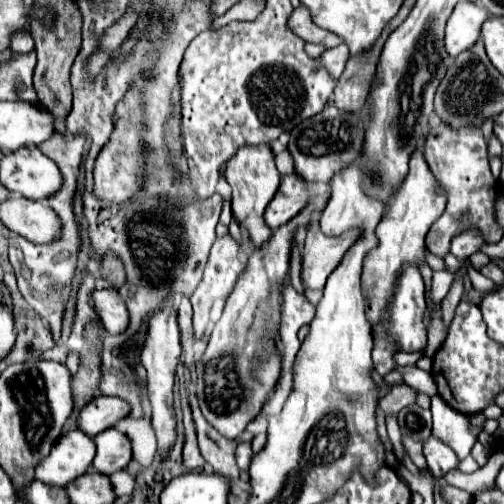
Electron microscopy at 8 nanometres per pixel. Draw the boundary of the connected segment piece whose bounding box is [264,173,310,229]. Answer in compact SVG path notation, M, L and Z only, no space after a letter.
M296 173L284 175L274 199L268 203L266 213L264 213L268 227L278 229L280 225L296 217L296 213L300 213L302 207L306 205L308 197L310 197L308 185L302 177L298 177Z

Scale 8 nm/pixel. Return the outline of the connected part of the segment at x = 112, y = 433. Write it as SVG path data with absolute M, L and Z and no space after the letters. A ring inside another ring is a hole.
M116 429L102 431L100 435L94 437L94 443L96 443L96 457L92 461L92 467L98 473L112 475L124 469L132 459L130 439Z

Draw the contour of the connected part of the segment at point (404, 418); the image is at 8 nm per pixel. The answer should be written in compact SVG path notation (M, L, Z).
M408 405L408 409L402 409L398 423L402 435L412 437L414 441L424 441L432 433L432 415L428 409L422 409L418 405Z

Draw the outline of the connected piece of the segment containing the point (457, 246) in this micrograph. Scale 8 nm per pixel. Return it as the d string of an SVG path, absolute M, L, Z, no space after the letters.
M474 227L472 231L464 231L462 235L458 235L458 237L452 239L450 253L456 255L458 259L464 259L464 257L470 257L472 253L478 253L482 245L484 245L484 237L482 237L482 233L476 231L476 227Z

